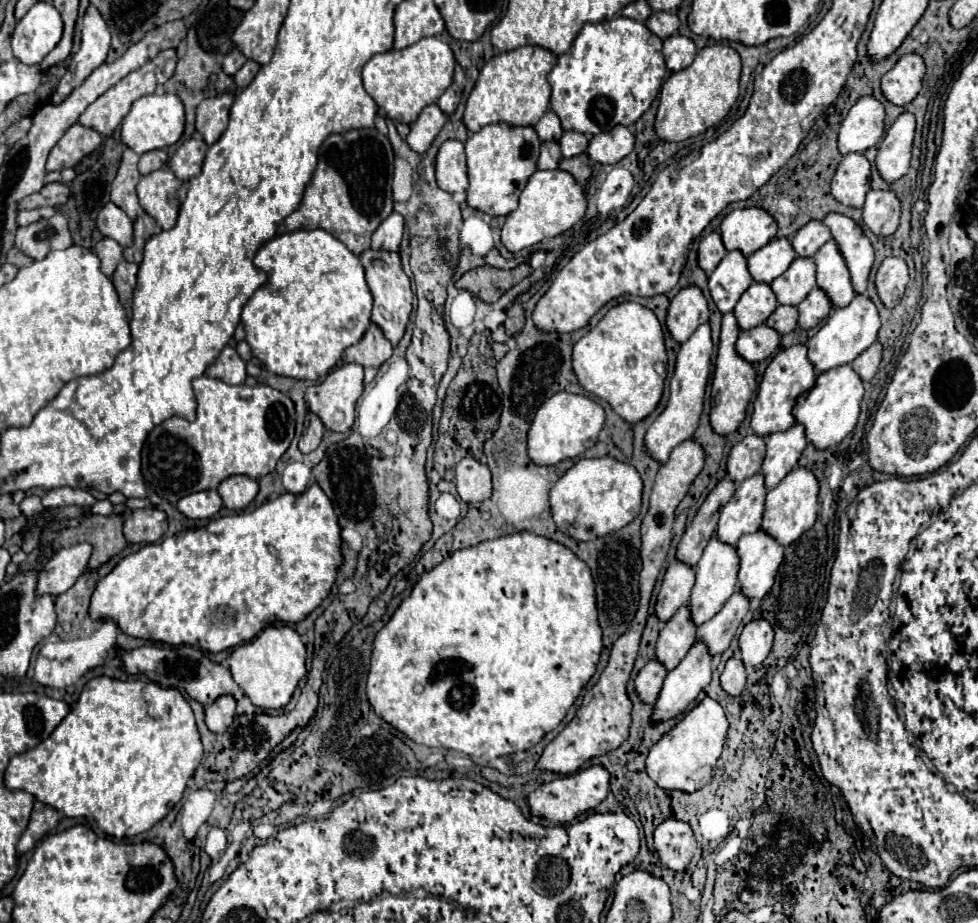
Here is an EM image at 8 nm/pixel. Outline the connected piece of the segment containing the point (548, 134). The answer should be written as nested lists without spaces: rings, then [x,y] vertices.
[[[546,111],[546,115],[536,123],[536,133],[540,137],[540,141],[558,141],[562,137],[562,125],[560,119],[554,111]]]

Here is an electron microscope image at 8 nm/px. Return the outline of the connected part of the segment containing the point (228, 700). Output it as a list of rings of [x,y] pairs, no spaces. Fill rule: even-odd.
[[[220,695],[214,703],[206,705],[206,725],[214,733],[224,733],[234,719],[236,699],[232,695]]]

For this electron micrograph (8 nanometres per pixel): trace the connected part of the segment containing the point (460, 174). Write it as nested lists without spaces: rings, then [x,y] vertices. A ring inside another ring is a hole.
[[[448,139],[440,145],[436,157],[436,181],[446,193],[464,193],[468,189],[464,143]]]

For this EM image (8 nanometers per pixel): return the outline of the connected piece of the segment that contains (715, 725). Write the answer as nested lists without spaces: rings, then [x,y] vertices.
[[[706,697],[692,711],[684,715],[684,719],[672,727],[648,753],[646,771],[650,779],[660,789],[678,789],[686,793],[694,793],[696,789],[710,783],[714,775],[714,765],[722,753],[722,745],[726,739],[728,721],[724,709],[718,701]]]

